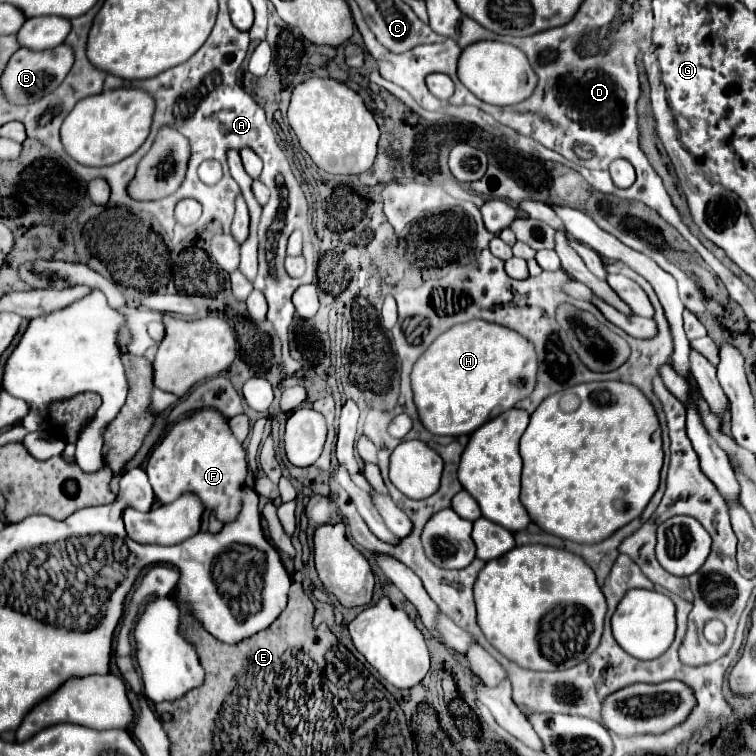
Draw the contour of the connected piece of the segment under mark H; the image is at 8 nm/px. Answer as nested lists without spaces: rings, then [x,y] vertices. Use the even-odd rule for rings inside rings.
[[[468,321],[454,325],[430,345],[414,363],[410,379],[418,417],[432,435],[470,435],[498,411],[512,409],[516,401],[532,393],[536,383],[536,353],[532,345],[528,345],[528,341],[524,341],[524,337],[512,329],[488,321]]]

